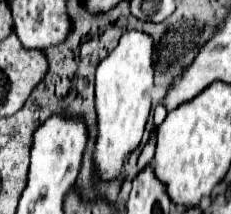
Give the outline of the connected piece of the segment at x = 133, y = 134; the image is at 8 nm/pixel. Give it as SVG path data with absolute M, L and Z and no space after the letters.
M126 31L118 45L104 57L96 69L96 111L98 111L98 139L96 139L96 171L102 179L130 179L124 169L128 153L140 143L144 125L150 113L150 93L154 87L154 39L142 31Z

